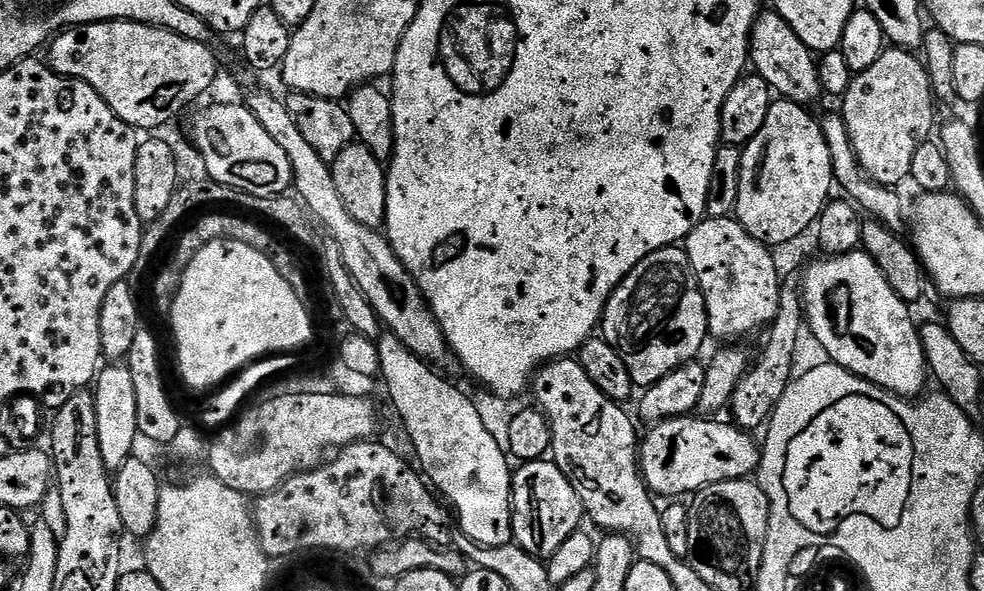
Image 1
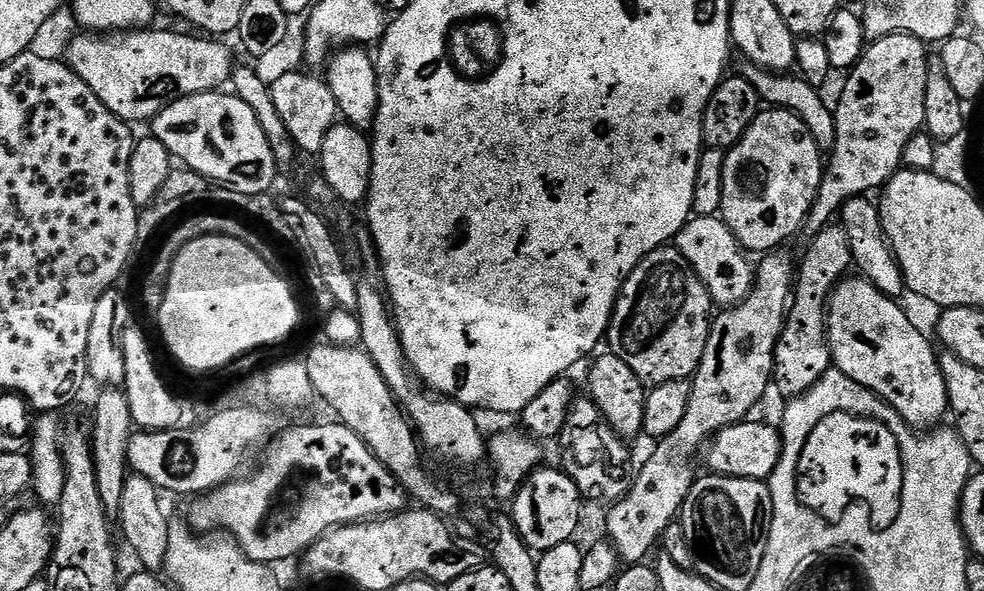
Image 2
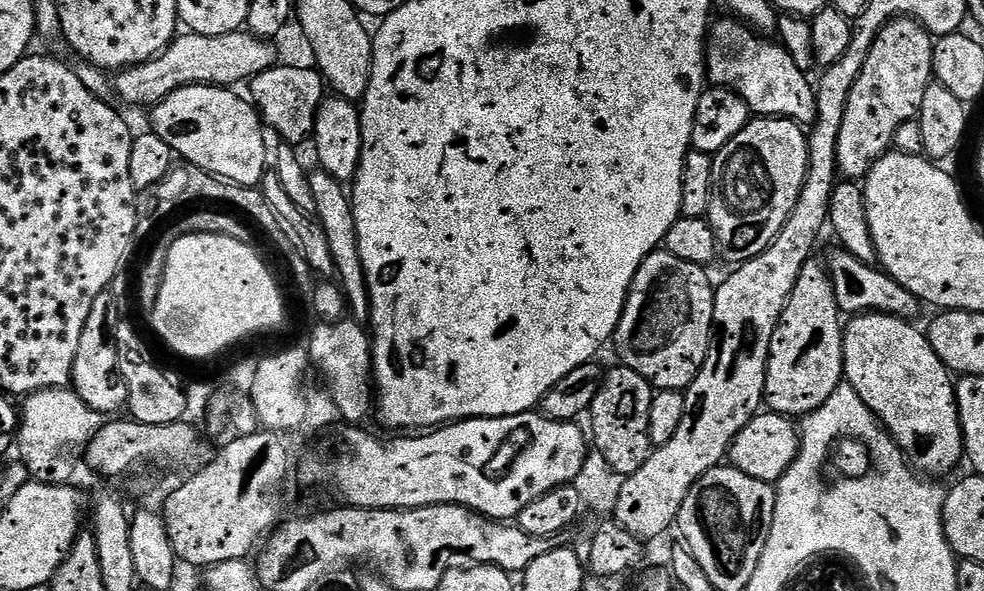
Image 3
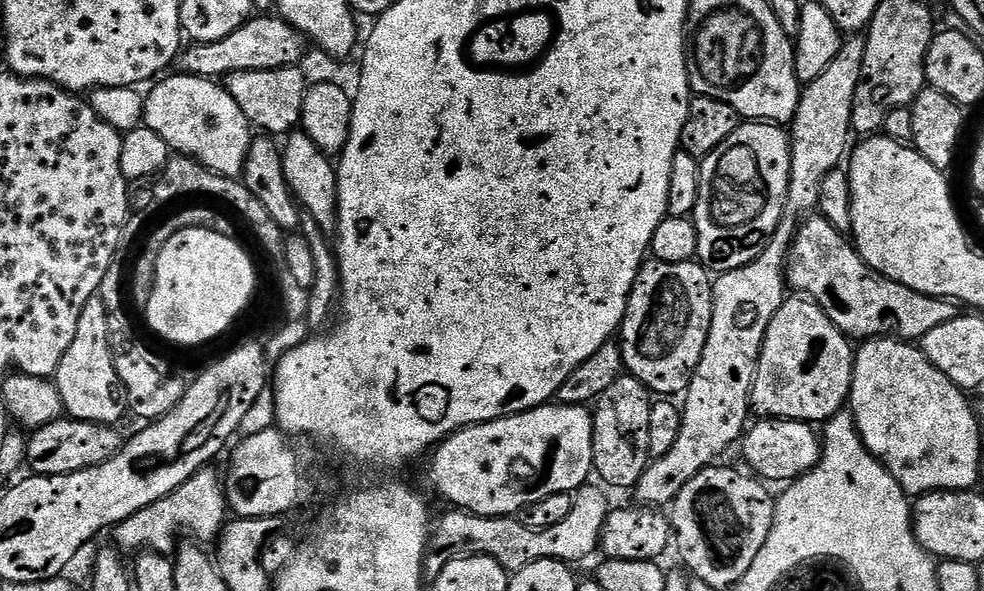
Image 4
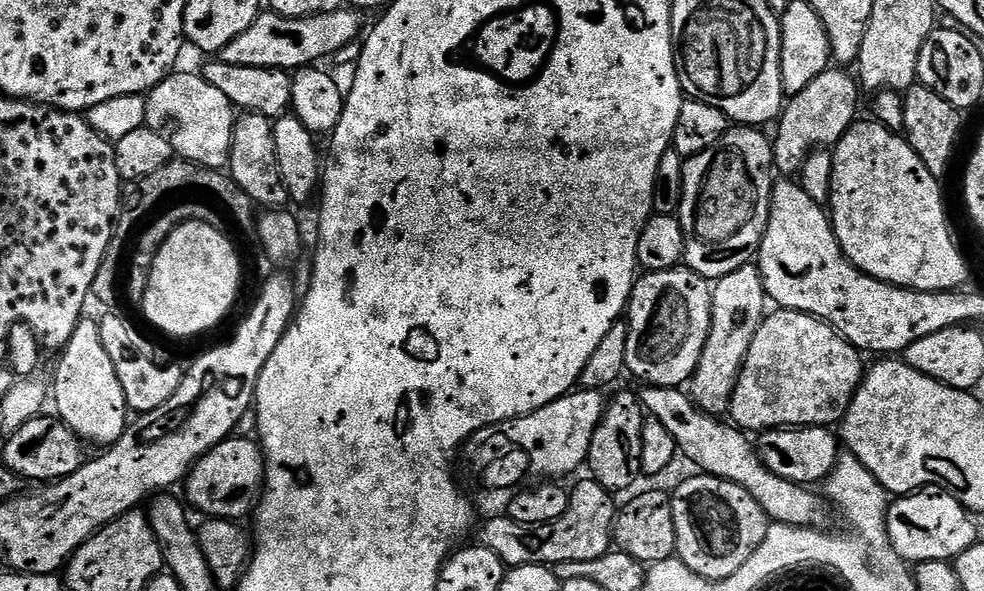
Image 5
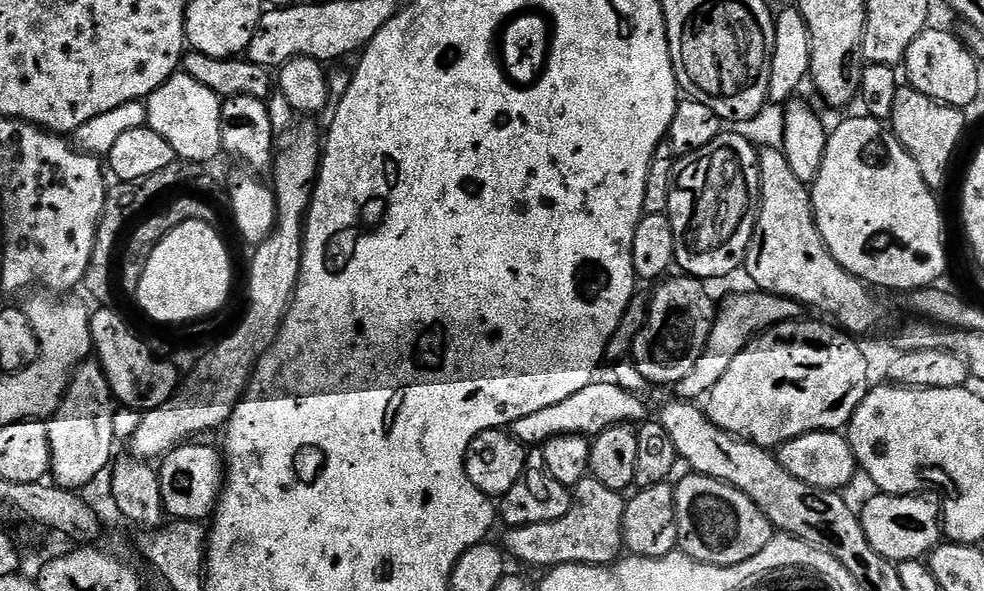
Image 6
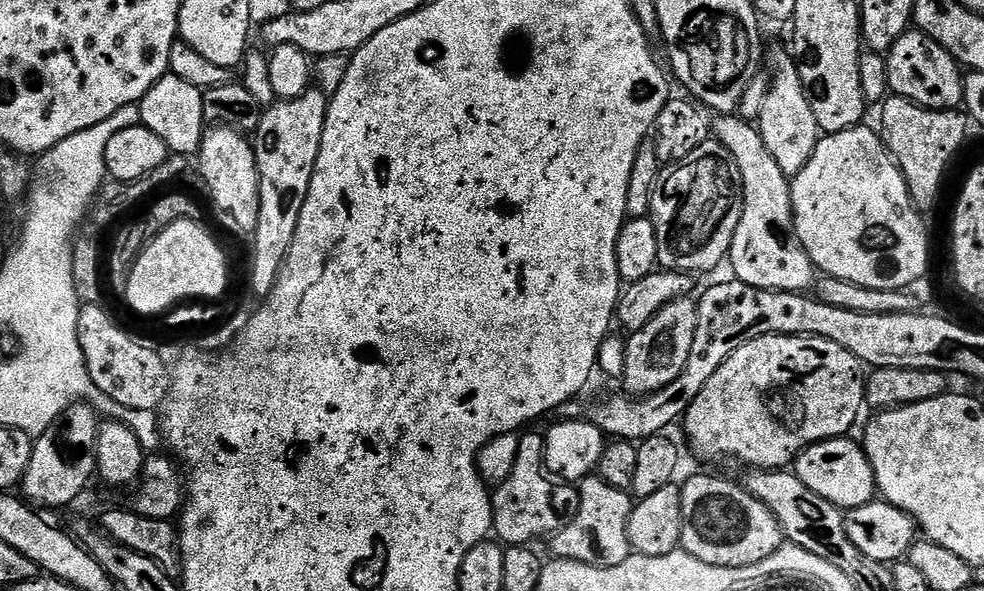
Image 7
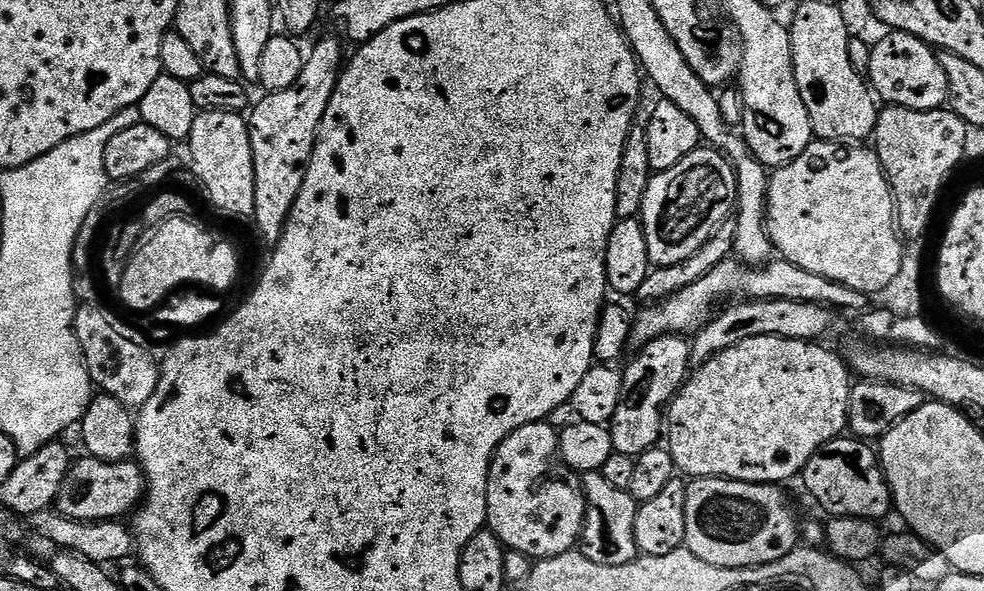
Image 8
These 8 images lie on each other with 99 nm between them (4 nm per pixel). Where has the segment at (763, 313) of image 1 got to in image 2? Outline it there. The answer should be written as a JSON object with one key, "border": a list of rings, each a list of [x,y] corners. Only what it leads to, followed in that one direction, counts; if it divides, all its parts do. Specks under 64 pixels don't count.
{"border":[[[693,215],[684,229],[677,234],[674,247],[682,254],[682,258],[686,258],[686,262],[690,262],[690,266],[708,287],[708,292],[717,305],[741,304],[750,294],[754,279],[753,261],[748,261],[751,260],[749,253],[740,247],[719,215]]]}

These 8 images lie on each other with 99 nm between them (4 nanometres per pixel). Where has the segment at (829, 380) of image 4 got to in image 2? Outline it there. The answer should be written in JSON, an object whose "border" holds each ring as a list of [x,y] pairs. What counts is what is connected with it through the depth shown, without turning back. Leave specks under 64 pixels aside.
{"border":[[[843,227],[823,228],[807,243],[804,261],[799,261],[798,264],[788,316],[784,319],[784,329],[779,342],[776,343],[774,388],[775,391],[777,388],[784,398],[795,398],[810,391],[833,367],[832,350],[828,347],[828,305],[836,285],[849,275],[853,267],[850,242]]]}

